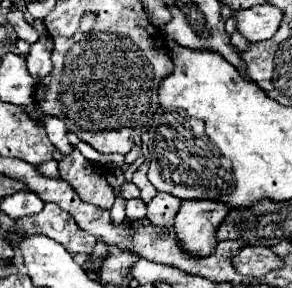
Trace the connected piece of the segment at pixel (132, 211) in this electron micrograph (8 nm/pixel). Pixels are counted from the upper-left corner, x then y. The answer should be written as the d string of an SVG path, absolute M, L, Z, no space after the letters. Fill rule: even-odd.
M128 201L126 203L126 215L130 221L138 221L138 219L144 219L146 217L146 203L144 201Z

